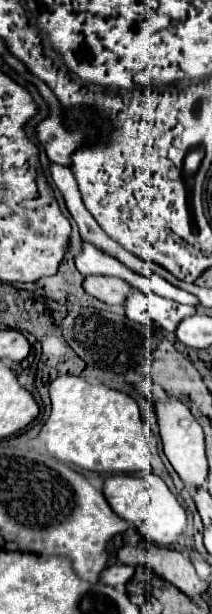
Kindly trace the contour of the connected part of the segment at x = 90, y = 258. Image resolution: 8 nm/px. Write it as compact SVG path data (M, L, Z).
M84 241L82 253L76 257L76 267L82 275L98 275L98 251Z

